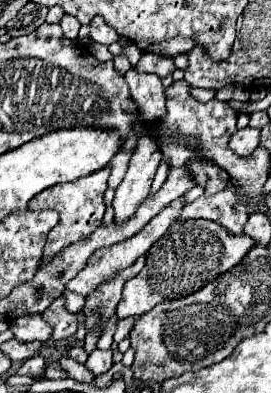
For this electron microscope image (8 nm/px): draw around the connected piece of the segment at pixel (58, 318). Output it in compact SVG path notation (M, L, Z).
M59 296L43 312L43 318L53 326L53 340L63 340L77 332L77 316L65 308L65 296Z

